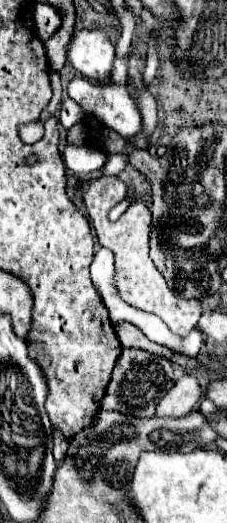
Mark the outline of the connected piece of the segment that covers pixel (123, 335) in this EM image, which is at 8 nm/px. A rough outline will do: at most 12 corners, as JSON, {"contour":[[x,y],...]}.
{"contour":[[128,322],[116,324],[124,348],[142,348],[160,354],[180,366],[196,366],[194,358],[172,354],[148,340]]}

